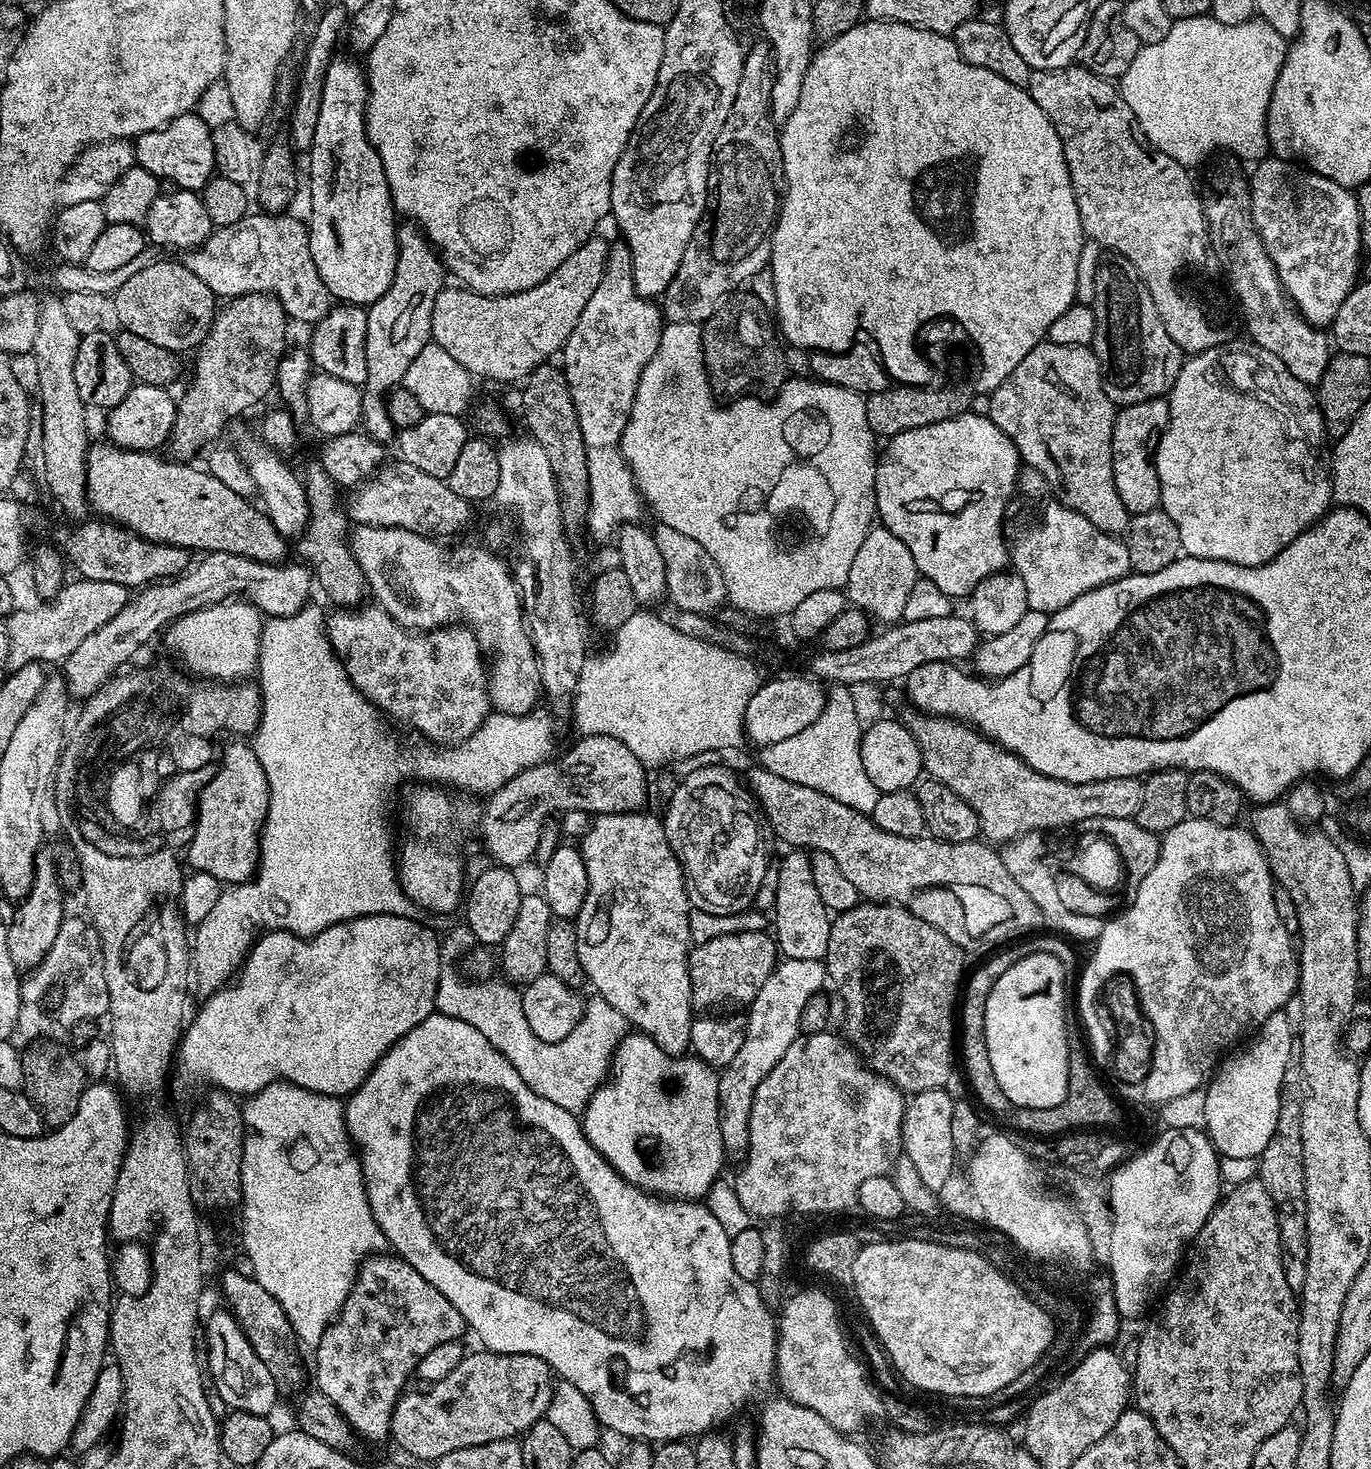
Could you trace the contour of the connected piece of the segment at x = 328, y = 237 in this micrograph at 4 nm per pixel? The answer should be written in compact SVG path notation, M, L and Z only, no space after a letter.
M334 58L326 70L318 124L308 158L308 196L312 199L312 213L306 216L308 245L326 282L328 292L337 301L367 306L373 304L394 282L396 273L396 230L398 213L392 203L390 186L386 182L386 170L382 170L382 158L368 140L364 125L364 112L368 108L368 78L365 69L356 60Z

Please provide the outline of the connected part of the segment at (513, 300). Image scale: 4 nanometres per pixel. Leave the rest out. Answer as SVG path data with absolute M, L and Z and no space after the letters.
M590 239L574 250L548 280L509 296L483 296L463 286L445 286L438 302L434 302L432 340L473 377L523 381L539 364L551 361L552 355L563 349L586 302L602 282L609 247L609 241Z

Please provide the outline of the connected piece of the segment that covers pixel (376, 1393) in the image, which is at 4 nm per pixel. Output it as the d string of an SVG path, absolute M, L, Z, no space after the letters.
M373 1254L361 1263L342 1310L322 1334L314 1350L315 1387L326 1394L326 1398L330 1398L334 1406L338 1406L357 1437L387 1441L390 1436L390 1418L394 1405L405 1391L404 1383L413 1379L426 1354L430 1354L442 1343L463 1341L464 1332L466 1336L462 1314L458 1314L458 1310L454 1310L454 1306L446 1302L446 1294L434 1290L434 1286L430 1286L430 1282L426 1282L426 1278L422 1278L422 1274L414 1270L414 1266L395 1254Z

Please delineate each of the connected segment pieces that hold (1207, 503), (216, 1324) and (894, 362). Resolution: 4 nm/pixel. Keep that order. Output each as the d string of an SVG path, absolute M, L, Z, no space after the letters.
M1221 342L1215 348L1189 355L1185 359L1184 365L1180 367L1178 378L1174 382L1171 392L1167 393L1166 399L1169 406L1168 427L1161 434L1155 453L1155 465L1158 480L1161 483L1159 507L1170 515L1174 524L1178 526L1182 550L1187 555L1256 567L1275 558L1298 534L1315 524L1333 507L1332 474L1326 448L1324 452L1323 442L1312 440L1311 426L1300 421L1317 419L1317 393L1309 385L1298 382L1298 378L1294 378L1294 374L1290 374L1290 370L1286 370L1286 365L1278 358L1274 358L1274 354L1270 354L1270 350L1262 350L1262 346L1251 342L1245 342L1245 344Z
M231 1311L216 1312L208 1320L208 1325L203 1325L202 1340L206 1345L208 1353L207 1375L212 1375L211 1383L218 1390L218 1394L229 1406L229 1409L238 1412L249 1412L250 1414L258 1414L259 1416L268 1416L271 1408L276 1404L276 1393L278 1387L276 1380L271 1376L266 1368L266 1362L262 1362L258 1354L255 1353L254 1347L247 1340L246 1334L243 1332L242 1326L232 1315Z
M868 18L846 30L846 34L827 41L821 48L824 49L813 55L806 70L806 82L802 82L802 95L798 98L798 106L794 106L794 114L790 114L779 129L786 187L776 217L776 229L772 231L770 261L772 292L776 295L774 320L779 335L796 348L808 348L812 352L845 352L857 343L859 336L856 335L864 320L864 328L872 335L871 343L879 352L889 377L896 384L924 386L929 383L930 373L924 329L942 318L958 318L958 327L978 357L974 368L975 391L990 394L1014 374L1014 366L1018 366L1034 346L1045 343L1053 322L1071 304L1077 303L1080 255L1086 237L1074 186L1070 182L1066 154L1062 150L1062 138L1058 138L1058 130L1054 130L1042 106L1034 102L1027 90L1019 84L1006 82L1006 78L998 78L994 70L966 62L952 36L893 20Z

